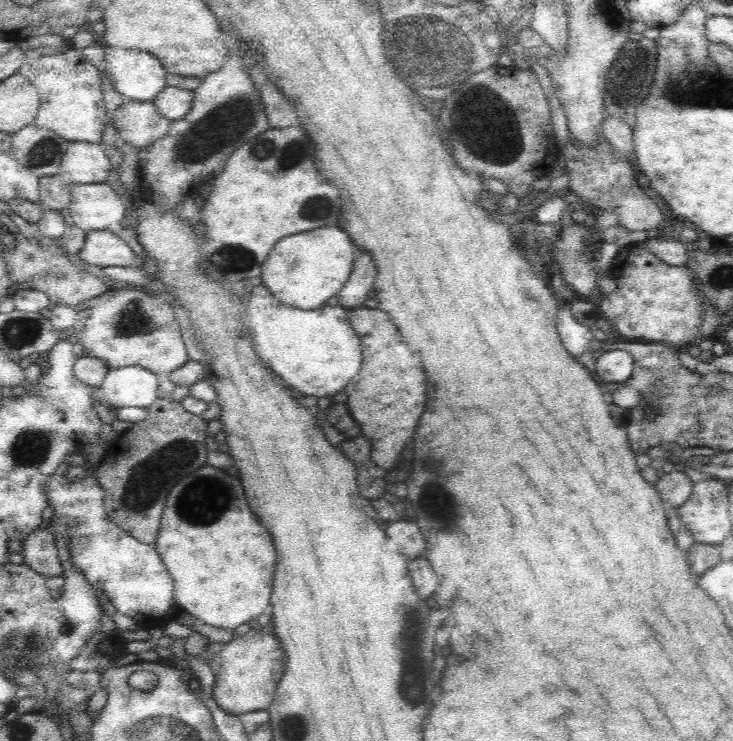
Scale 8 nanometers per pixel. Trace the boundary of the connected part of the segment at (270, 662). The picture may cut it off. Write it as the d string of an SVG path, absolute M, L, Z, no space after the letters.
M264 626L260 630L251 628L246 636L234 638L228 644L210 644L202 654L201 662L214 671L216 704L228 714L242 715L270 706L284 674L285 654L272 626Z

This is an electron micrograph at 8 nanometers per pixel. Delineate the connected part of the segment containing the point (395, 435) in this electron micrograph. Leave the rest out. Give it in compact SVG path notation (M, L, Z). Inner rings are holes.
M354 308L348 312L350 314L350 322L358 334L358 338L362 340L362 352L364 352L364 362L362 368L358 372L358 376L346 386L348 392L348 406L350 412L354 416L356 422L360 422L362 432L372 440L371 460L380 468L390 474L393 473L394 464L404 448L404 444L414 438L418 420L424 412L424 404L426 404L426 374L422 370L420 364L420 354L412 352L410 346L400 338L400 330L396 330L394 322L388 320L388 314L384 314L382 310L374 310L374 308Z

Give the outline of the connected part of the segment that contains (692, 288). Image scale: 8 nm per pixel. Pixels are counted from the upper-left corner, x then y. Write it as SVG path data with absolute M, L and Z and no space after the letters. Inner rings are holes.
M645 242L628 244L610 264L609 275L617 282L616 289L600 300L600 312L606 325L615 326L617 334L624 338L644 338L654 342L674 344L674 347L684 346L692 338L697 338L700 319L701 297L697 292L698 281L689 265L674 267L662 262L655 254L646 248Z

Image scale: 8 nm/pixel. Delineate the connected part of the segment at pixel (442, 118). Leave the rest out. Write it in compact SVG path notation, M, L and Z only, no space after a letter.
M496 64L475 72L460 88L452 90L452 94L444 98L438 122L446 130L446 142L452 146L452 156L458 166L472 174L480 174L483 180L498 178L507 185L508 193L515 194L520 200L530 197L534 182L551 174L553 162L560 154L551 124L548 93L549 88L539 82L531 68L522 70L515 64L509 67Z

